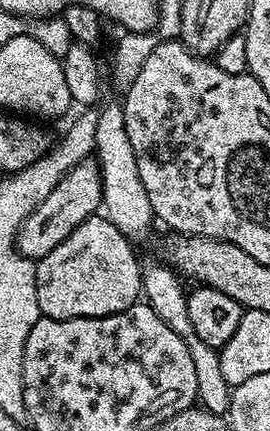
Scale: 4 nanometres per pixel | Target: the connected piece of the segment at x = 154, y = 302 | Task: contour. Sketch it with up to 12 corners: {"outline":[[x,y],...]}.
{"outline":[[167,262],[140,268],[148,306],[186,341],[199,406],[224,415],[230,388],[220,352],[188,316],[181,276]]}

